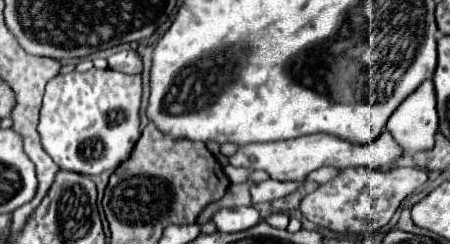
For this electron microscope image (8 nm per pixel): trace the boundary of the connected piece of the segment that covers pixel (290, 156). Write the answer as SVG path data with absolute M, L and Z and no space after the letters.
M388 131L380 133L372 143L360 145L352 143L328 133L314 133L314 135L304 135L288 141L274 141L270 146L261 143L252 143L244 145L228 157L228 163L234 167L250 167L250 169L262 169L267 172L272 179L276 181L302 181L310 171L332 165L336 169L344 167L374 167L374 169L388 169L392 167L398 159L402 157L400 147L396 147L396 141L388 135Z

